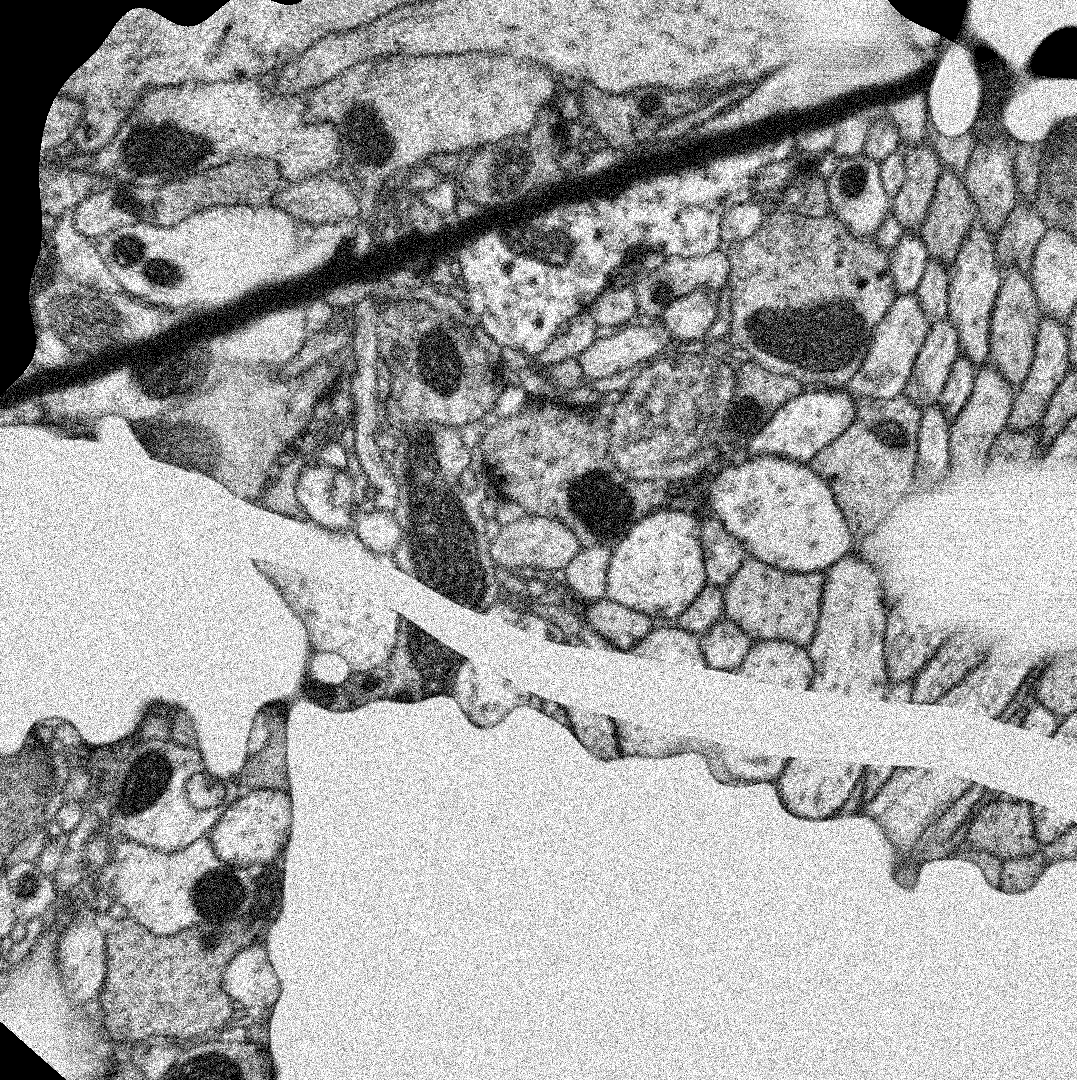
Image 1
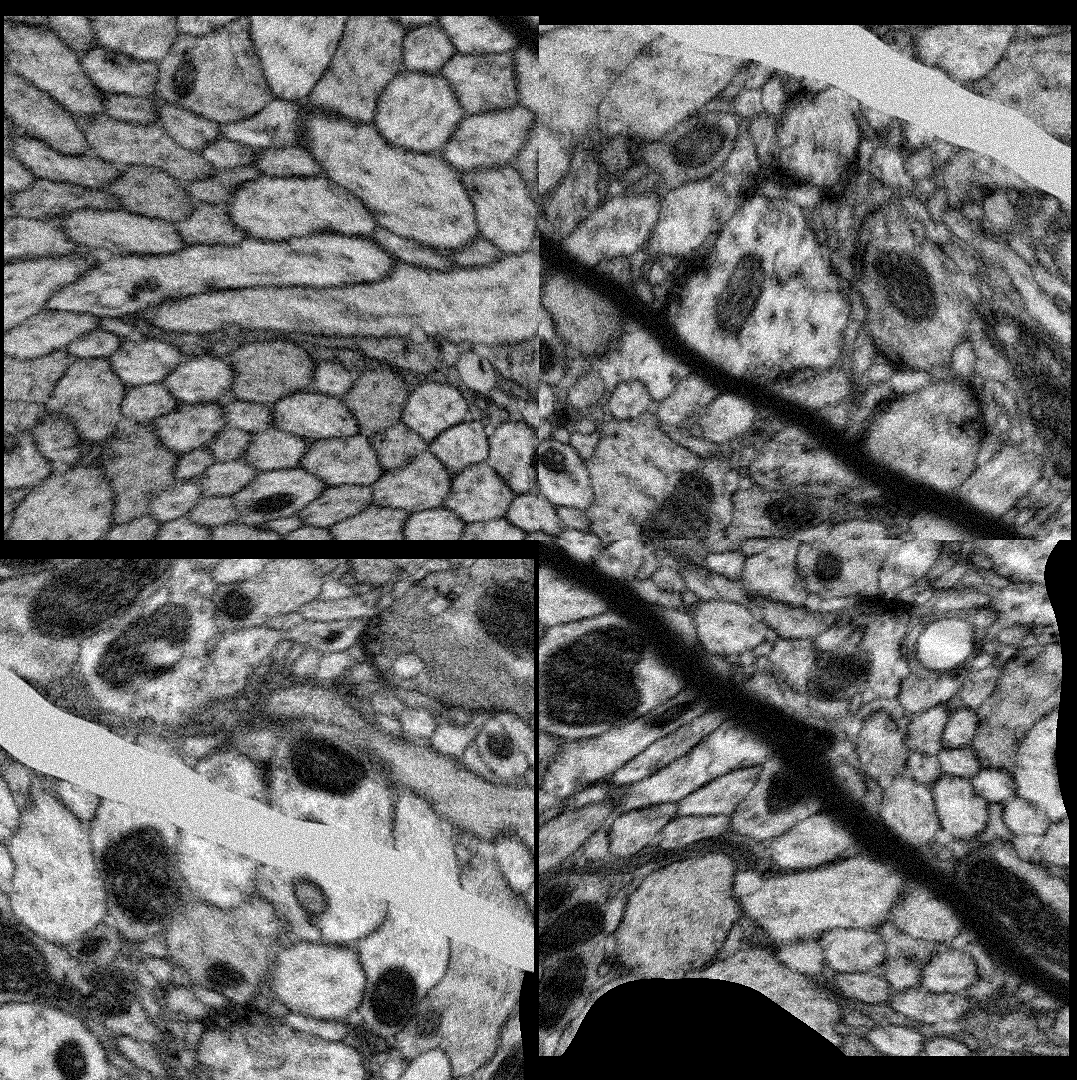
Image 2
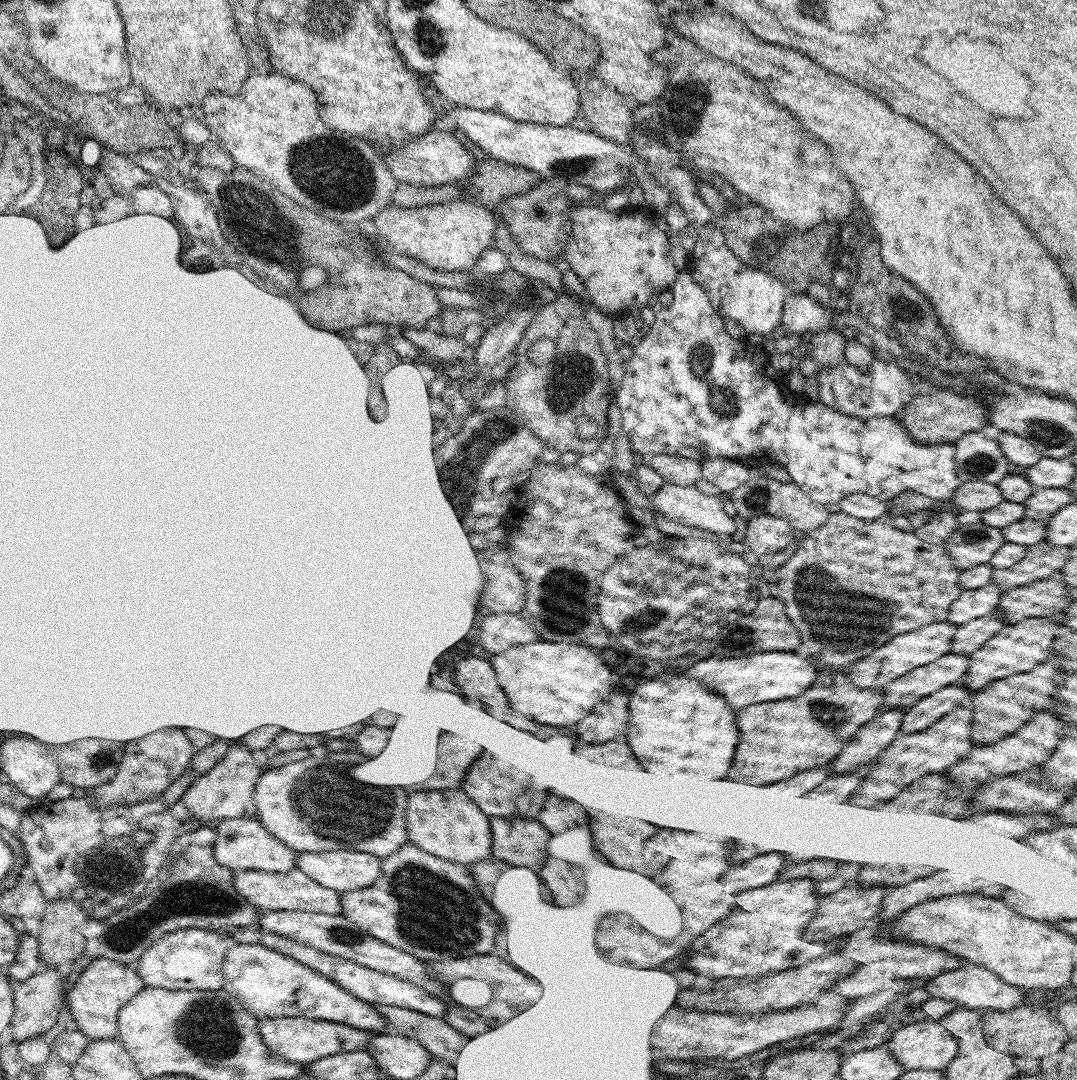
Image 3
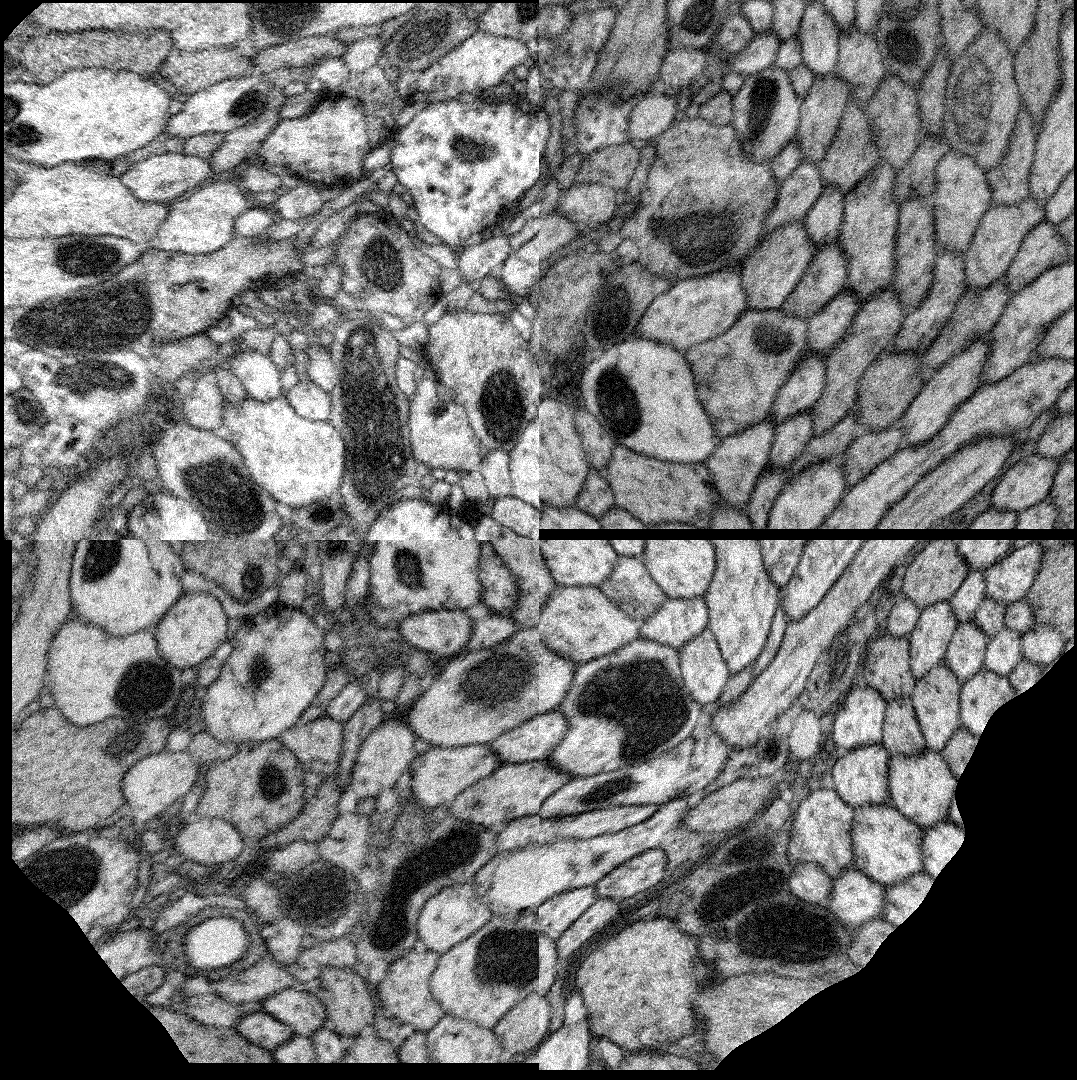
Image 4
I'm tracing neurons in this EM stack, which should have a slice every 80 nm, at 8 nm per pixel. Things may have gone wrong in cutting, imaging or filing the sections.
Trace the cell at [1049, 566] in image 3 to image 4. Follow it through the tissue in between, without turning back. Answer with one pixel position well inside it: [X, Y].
[821, 112]

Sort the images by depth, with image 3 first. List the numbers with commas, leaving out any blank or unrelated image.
3, 1, 2, 4

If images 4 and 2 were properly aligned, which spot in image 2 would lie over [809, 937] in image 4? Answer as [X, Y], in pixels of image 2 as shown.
[547, 1010]

